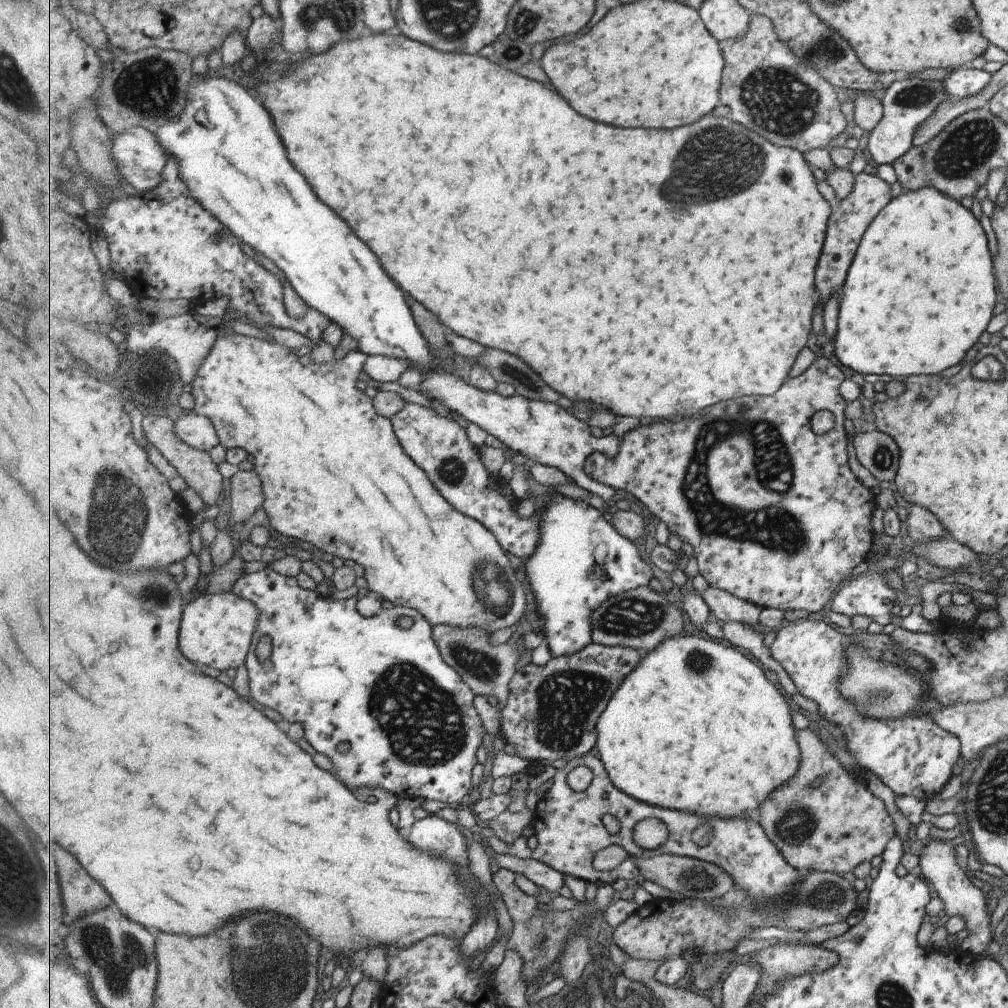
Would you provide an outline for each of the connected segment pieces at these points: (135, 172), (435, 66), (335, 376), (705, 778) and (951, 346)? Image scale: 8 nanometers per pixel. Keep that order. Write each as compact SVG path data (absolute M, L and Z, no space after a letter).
M138 125L123 135L115 135L114 154L123 176L138 190L153 192L165 183L165 170L170 161L169 152L159 139L159 134Z
M370 34L362 40L344 42L344 46L332 48L328 52L328 56L326 54L314 56L310 62L302 62L298 66L293 62L290 66L292 66L292 70L296 68L296 72L292 72L290 76L282 78L276 84L270 84L270 86L261 84L259 77L260 86L258 88L264 94L268 108L276 114L280 134L284 134L284 138L288 138L288 146L292 146L292 158L296 158L296 166L300 166L300 170L304 170L304 174L308 174L308 178L312 178L312 182L316 182L316 190L320 190L320 198L326 198L326 202L330 202L330 206L336 206L336 210L340 210L340 214L344 214L344 218L348 218L348 222L352 222L352 228L360 234L360 238L364 238L372 246L372 250L376 250L376 254L380 254L380 258L384 258L384 266L388 266L388 274L392 274L392 278L396 278L396 282L400 282L400 286L404 286L404 290L410 290L412 296L416 296L422 304L426 304L428 310L437 314L448 330L468 337L486 347L502 348L502 350L508 350L508 352L524 358L526 364L530 364L554 390L558 390L574 405L580 406L584 402L596 402L598 406L604 406L604 408L616 412L617 415L640 416L640 418L646 416L646 418L664 420L664 418L676 418L676 416L694 416L694 414L700 414L702 410L706 410L714 404L752 396L752 394L756 394L758 397L774 395L790 379L790 372L792 372L798 356L808 346L808 342L812 342L812 334L816 334L816 306L820 306L820 298L816 298L818 290L814 288L814 270L816 270L818 258L822 256L824 242L827 243L828 226L831 222L835 202L828 202L828 198L824 198L824 190L820 190L820 182L817 182L816 176L814 176L814 170L817 168L812 166L812 162L806 160L803 151L770 142L762 134L751 130L742 122L736 122L731 117L708 116L694 126L678 128L678 130L646 130L646 128L628 130L628 128L616 128L610 124L602 124L602 122L596 122L588 116L582 116L578 110L574 110L570 106L570 102L560 92L554 92L552 88L548 88L536 80L530 80L530 78L524 78L516 72L510 72L488 58L470 56L470 54L446 54L446 52L430 48L422 42L416 42L408 36Z
M229 330L226 335L222 335L218 339L218 342L214 345L213 351L203 362L197 377L193 381L192 394L196 400L194 410L196 410L202 416L210 418L210 420L214 422L221 438L220 443L226 449L244 448L250 452L250 454L254 454L254 456L256 456L256 470L260 472L260 476L262 476L262 480L264 480L265 501L263 508L266 510L272 526L280 533L284 532L284 534L288 534L288 536L292 536L292 538L297 538L304 542L311 543L319 549L332 553L334 556L342 557L345 560L354 560L356 563L361 564L363 567L365 567L366 578L369 585L368 587L370 588L372 595L379 597L382 600L389 600L394 605L418 609L420 612L422 612L422 614L426 614L426 616L428 616L428 620L430 620L430 622L432 622L434 625L448 624L452 626L460 626L460 628L482 628L482 630L488 630L488 632L498 632L498 630L512 628L514 624L520 624L520 622L524 620L524 616L528 614L528 602L532 602L533 596L533 590L529 588L529 582L524 582L524 570L520 570L520 566L516 566L516 558L512 558L512 554L508 554L508 551L504 550L500 539L498 536L496 536L496 534L494 534L494 532L492 532L490 527L486 526L484 522L480 522L480 520L476 520L476 518L470 518L470 516L464 514L463 511L458 510L458 508L456 508L452 502L450 502L450 500L444 496L443 492L438 486L436 486L435 480L431 478L428 472L424 470L424 468L418 462L416 462L411 455L408 456L408 454L406 454L406 450L404 450L404 448L402 448L402 444L400 444L401 440L398 440L399 435L396 432L395 423L392 422L392 419L381 415L379 411L376 410L375 399L370 398L370 396L368 396L364 390L360 390L360 388L356 386L356 384L358 384L358 380L360 380L360 376L362 376L362 372L366 372L364 370L364 366L366 366L366 360L368 360L369 356L372 356L372 354L352 351L352 354L350 353L348 356L346 355L342 360L334 359L328 363L312 363L310 366L306 366L306 364L302 362L303 357L299 357L297 352L292 352L291 349L280 345L275 340L273 343L270 343L268 340L260 340L258 338L245 336Z
M691 630L680 636L664 640L654 651L646 653L646 657L640 662L640 666L628 676L626 682L622 682L622 688L614 694L608 710L604 712L603 718L599 723L599 745L598 752L602 756L601 760L607 767L608 774L613 782L623 792L648 802L655 806L680 810L683 812L700 812L706 816L722 816L722 818L756 818L760 811L760 806L768 800L770 794L774 794L792 781L796 774L800 773L803 766L803 748L800 747L799 739L796 734L799 730L794 724L794 712L788 702L788 698L778 690L776 684L772 684L764 672L764 668L742 654L740 650L728 648L722 642L708 638L700 631Z
M926 187L919 190L903 191L900 196L888 202L874 220L860 242L856 255L850 264L842 291L839 296L838 324L834 342L833 352L840 362L848 368L862 375L888 375L909 376L920 374L938 374L946 368L956 364L963 364L971 353L980 344L980 335L987 330L996 306L998 294L994 284L993 262L988 248L986 232L979 224L971 210L962 206L960 201L942 194L936 188Z

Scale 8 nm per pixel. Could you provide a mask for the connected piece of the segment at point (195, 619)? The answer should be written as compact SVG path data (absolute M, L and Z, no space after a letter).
M234 590L199 597L186 606L181 628L182 650L192 662L216 667L224 672L232 668L238 670L247 664L260 621L261 608Z

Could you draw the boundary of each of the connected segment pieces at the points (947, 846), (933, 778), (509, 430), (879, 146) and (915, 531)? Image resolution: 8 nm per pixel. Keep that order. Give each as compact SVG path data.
M931 836L923 840L922 856L920 858L920 868L922 868L923 876L932 883L932 888L938 893L937 897L940 898L944 904L944 912L948 916L962 916L966 926L964 930L968 932L964 942L960 945L959 951L968 953L976 957L982 957L984 952L988 952L991 941L999 938L1000 930L994 930L991 927L991 919L994 911L990 910L988 904L989 897L976 888L970 882L966 871L956 863L956 850L957 846L952 844L951 840L942 840L942 838L933 838Z
M800 619L778 630L771 647L773 657L780 662L799 692L818 704L821 718L838 726L846 738L846 748L858 766L876 774L898 796L928 800L950 782L956 760L961 756L960 742L932 722L930 716L904 716L892 722L878 722L856 712L852 702L840 694L840 676L848 668L844 654L842 631L822 620Z
M430 369L418 390L425 392L428 399L441 402L450 410L464 416L471 423L477 424L488 434L493 434L508 448L527 456L530 463L542 462L548 466L560 468L567 472L576 483L590 493L601 496L606 502L612 503L618 494L616 487L609 486L586 474L586 460L594 452L602 452L608 460L616 459L622 450L623 438L612 435L597 438L592 434L590 423L576 418L561 404L552 404L526 398L520 394L508 397L499 391L480 390L478 386L465 382L458 375Z
M899 77L890 88L886 89L886 95L882 98L883 114L879 124L868 136L868 152L872 154L872 160L879 165L892 164L896 158L904 156L914 146L914 130L938 110L938 106L951 98L944 90L944 82L940 80L922 80L919 78Z
M911 504L908 513L908 519L906 520L908 534L910 534L914 543L926 542L926 540L934 540L934 538L942 538L942 536L948 535L930 510Z

